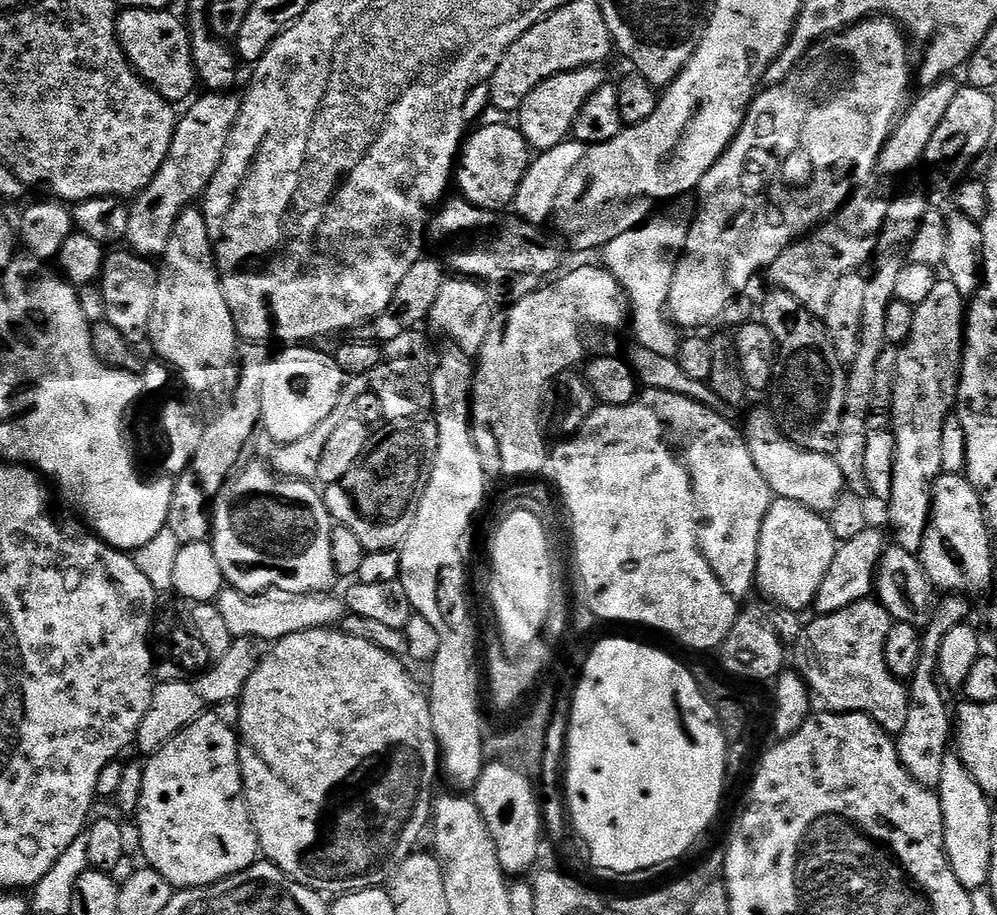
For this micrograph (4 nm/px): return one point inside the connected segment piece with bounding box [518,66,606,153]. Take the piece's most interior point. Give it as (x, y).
(547, 114)

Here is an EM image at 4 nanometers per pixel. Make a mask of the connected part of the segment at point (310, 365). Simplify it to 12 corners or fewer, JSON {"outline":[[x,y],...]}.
{"outline":[[288,346],[258,377],[276,444],[306,438],[340,405],[335,355]]}

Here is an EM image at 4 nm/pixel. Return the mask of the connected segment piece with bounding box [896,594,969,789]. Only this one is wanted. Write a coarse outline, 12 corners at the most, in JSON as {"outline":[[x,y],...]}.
{"outline":[[945,595],[923,629],[896,749],[918,783],[935,789],[954,732],[936,659],[967,617]]}

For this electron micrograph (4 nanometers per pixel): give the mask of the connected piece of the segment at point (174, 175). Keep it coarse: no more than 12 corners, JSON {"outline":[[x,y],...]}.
{"outline":[[193,99],[166,162],[134,197],[124,240],[163,257],[210,186],[242,103]]}

